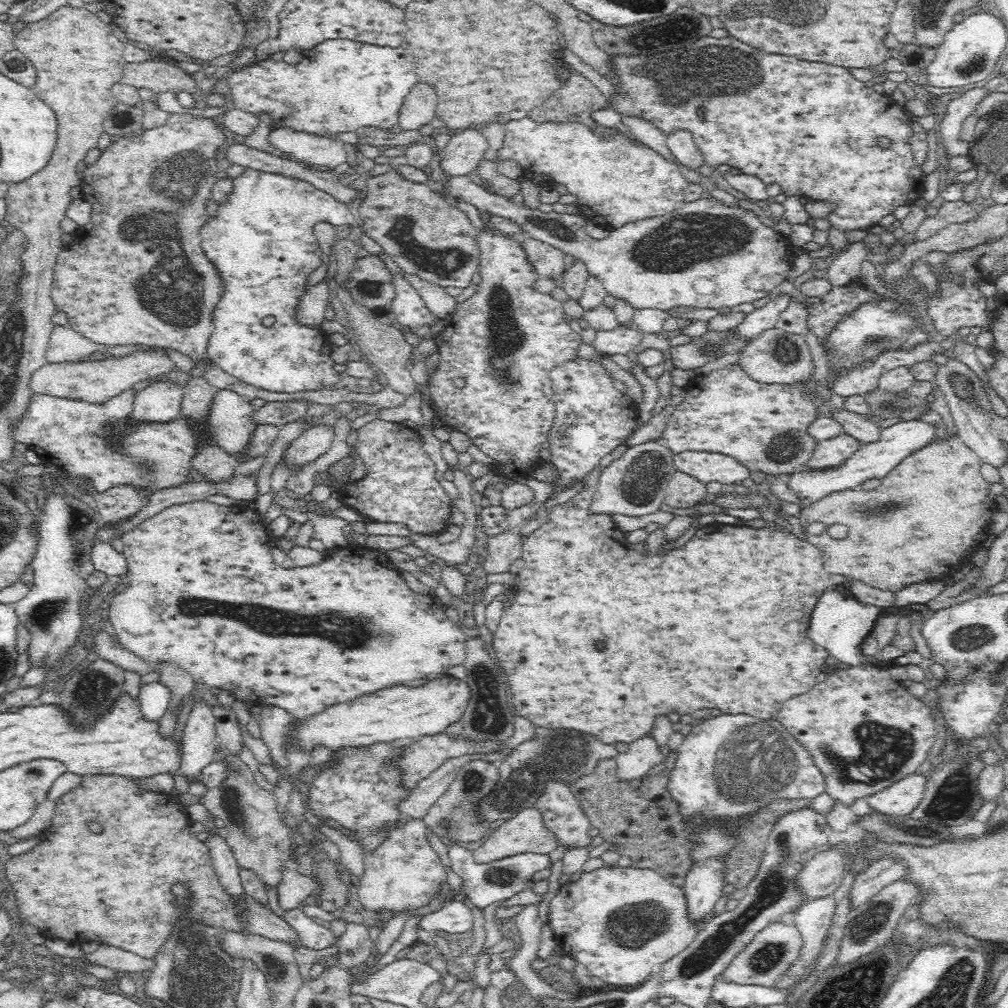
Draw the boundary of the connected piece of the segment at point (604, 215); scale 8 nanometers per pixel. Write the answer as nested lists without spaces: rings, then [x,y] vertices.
[[[528,116],[502,124],[500,143],[504,143],[504,146],[498,150],[498,160],[514,160],[524,168],[528,179],[533,179],[534,176],[550,176],[555,182],[553,184],[566,186],[566,192],[578,198],[579,210],[582,210],[583,216],[604,228],[664,214],[674,210],[685,199],[683,193],[689,183],[682,175],[682,170],[646,144],[641,142],[637,146],[628,141],[618,128],[608,129],[608,132],[600,135],[587,123],[559,120],[536,122]]]

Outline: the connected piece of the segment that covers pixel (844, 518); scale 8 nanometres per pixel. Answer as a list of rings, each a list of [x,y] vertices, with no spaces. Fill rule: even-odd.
[[[957,434],[949,435],[947,439],[936,439],[890,468],[890,472],[880,478],[879,488],[868,492],[860,488],[832,492],[813,504],[805,505],[798,516],[803,527],[802,534],[823,555],[824,568],[843,579],[851,577],[892,592],[912,582],[934,582],[944,575],[944,568],[950,570],[956,566],[958,562],[952,560],[964,561],[969,556],[984,533],[984,528],[995,528],[993,518],[996,508],[989,500],[991,484],[982,477],[981,464],[976,451]],[[812,524],[844,525],[848,528],[848,534],[844,538],[833,538],[824,530],[812,534]]]

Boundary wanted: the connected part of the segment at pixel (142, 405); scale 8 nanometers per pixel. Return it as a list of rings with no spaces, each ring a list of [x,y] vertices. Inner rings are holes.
[[[164,380],[153,383],[142,390],[135,390],[130,402],[130,415],[132,427],[137,428],[140,424],[145,423],[170,423],[179,418],[180,400],[182,400],[183,387]]]

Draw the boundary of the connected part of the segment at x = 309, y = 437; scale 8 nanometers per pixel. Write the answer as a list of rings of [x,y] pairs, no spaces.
[[[317,425],[308,428],[302,436],[296,438],[293,442],[283,449],[282,466],[294,466],[294,464],[304,464],[320,456],[331,446],[335,433],[333,426]]]

